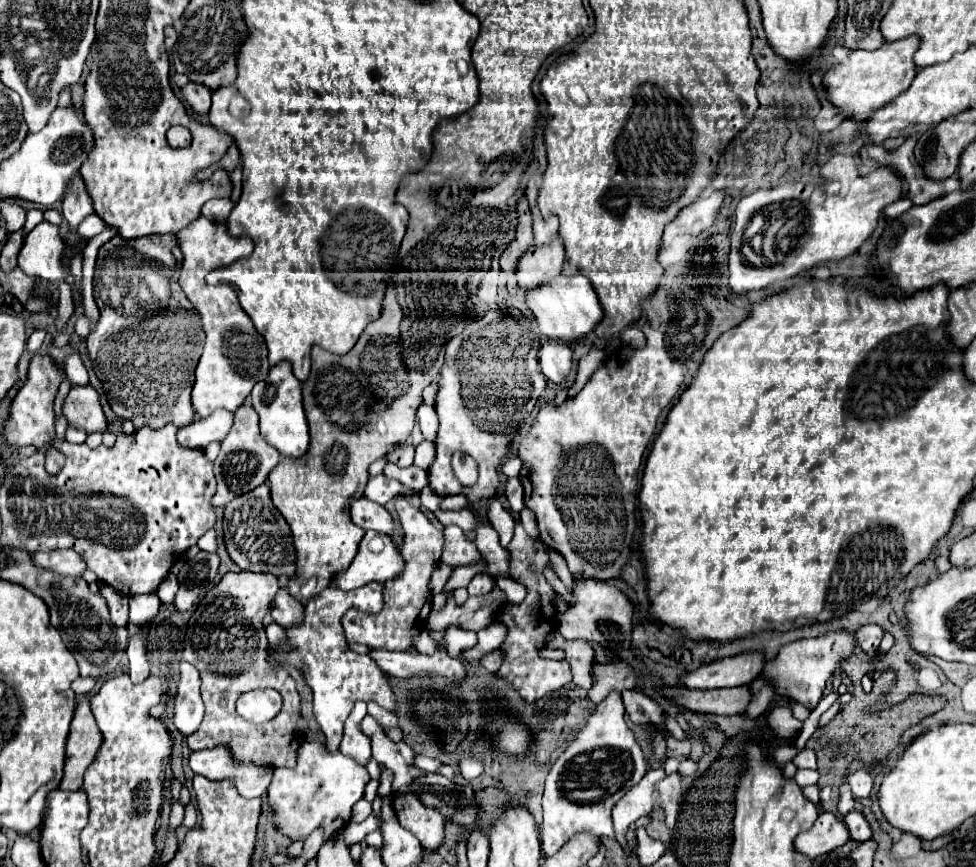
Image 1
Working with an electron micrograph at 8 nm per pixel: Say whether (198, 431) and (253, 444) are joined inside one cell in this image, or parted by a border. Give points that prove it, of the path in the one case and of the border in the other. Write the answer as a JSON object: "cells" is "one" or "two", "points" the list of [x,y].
{"cells":"two","points":[[220,441],[223,441],[224,437],[227,437],[227,434],[230,432],[230,429],[234,424],[234,413]]}

